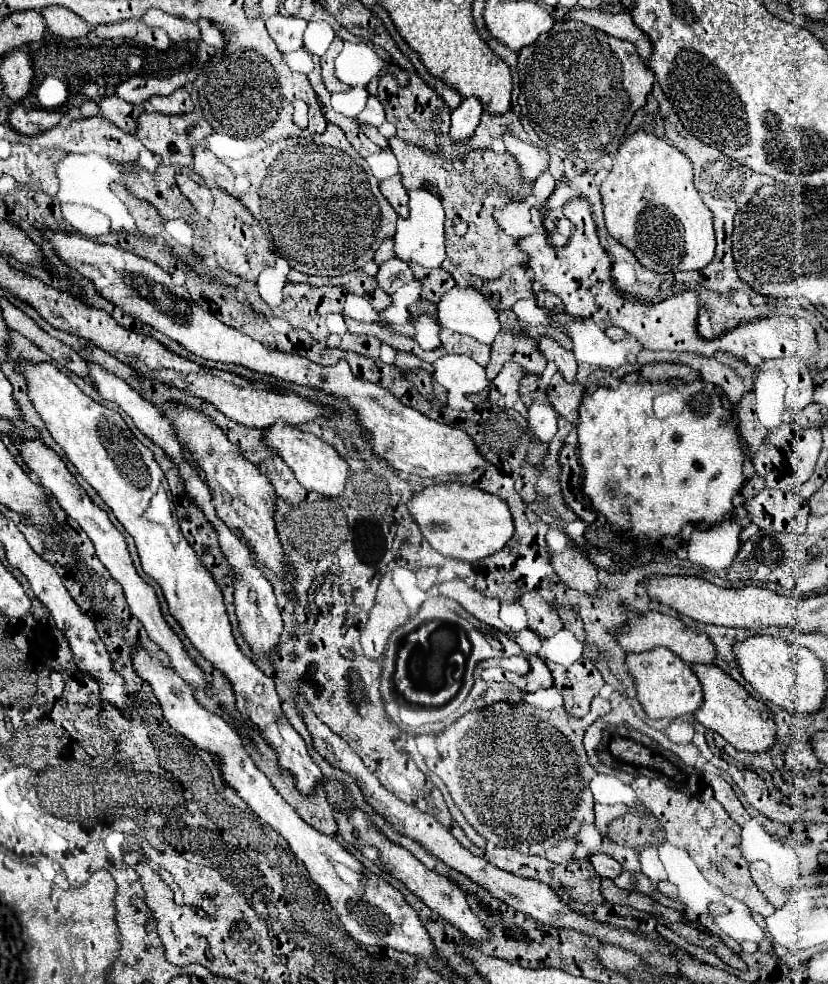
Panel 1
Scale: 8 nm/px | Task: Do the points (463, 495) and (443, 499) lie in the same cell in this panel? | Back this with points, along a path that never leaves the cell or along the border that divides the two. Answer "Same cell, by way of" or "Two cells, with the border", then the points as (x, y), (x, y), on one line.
Same cell, by way of (453, 498)

